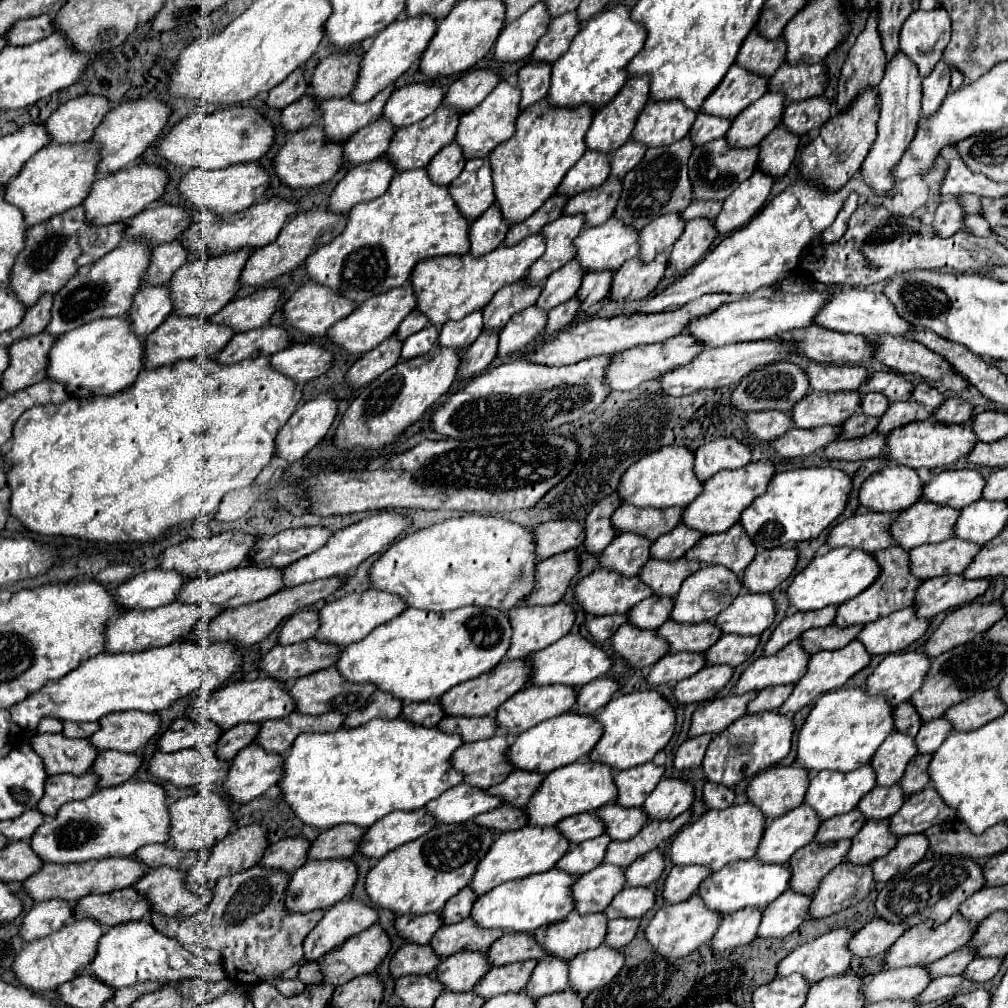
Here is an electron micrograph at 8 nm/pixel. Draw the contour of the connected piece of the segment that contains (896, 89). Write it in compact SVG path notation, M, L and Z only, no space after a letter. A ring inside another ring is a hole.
M898 50L886 66L884 78L878 86L880 92L880 120L878 120L878 138L872 144L862 168L860 176L870 186L870 190L876 196L886 196L894 186L896 180L892 178L892 168L898 166L900 158L908 150L912 138L916 136L916 126L920 122L920 98L922 98L922 86L920 86L920 74L916 74L916 66L908 62L908 54Z

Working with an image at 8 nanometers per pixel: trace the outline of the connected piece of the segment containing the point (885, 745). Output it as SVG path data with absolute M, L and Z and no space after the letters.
M892 732L882 742L880 750L876 750L870 762L870 766L876 770L876 786L894 786L904 774L904 768L914 754L914 738L900 732Z

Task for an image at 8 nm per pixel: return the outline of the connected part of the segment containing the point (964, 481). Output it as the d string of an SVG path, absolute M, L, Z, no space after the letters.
M944 470L924 484L920 500L960 510L980 498L984 484L976 470Z

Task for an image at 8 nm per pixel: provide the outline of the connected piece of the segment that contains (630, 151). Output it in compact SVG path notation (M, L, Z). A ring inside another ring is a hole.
M628 140L628 144L620 146L612 156L610 156L610 176L622 178L628 170L632 170L644 156L646 148L644 144Z

